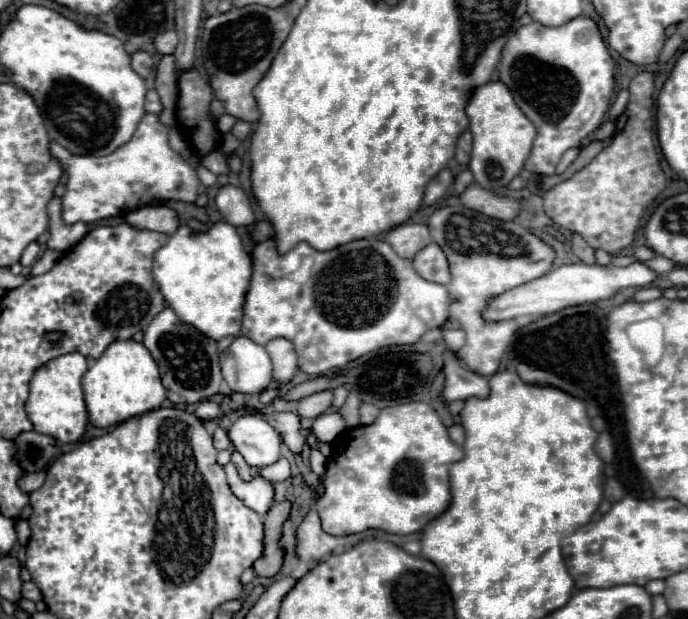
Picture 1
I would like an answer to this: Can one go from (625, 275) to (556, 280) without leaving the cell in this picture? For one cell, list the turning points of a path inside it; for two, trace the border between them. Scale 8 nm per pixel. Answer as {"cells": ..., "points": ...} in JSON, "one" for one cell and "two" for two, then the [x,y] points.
{"cells":"one","points":[[567,290]]}

